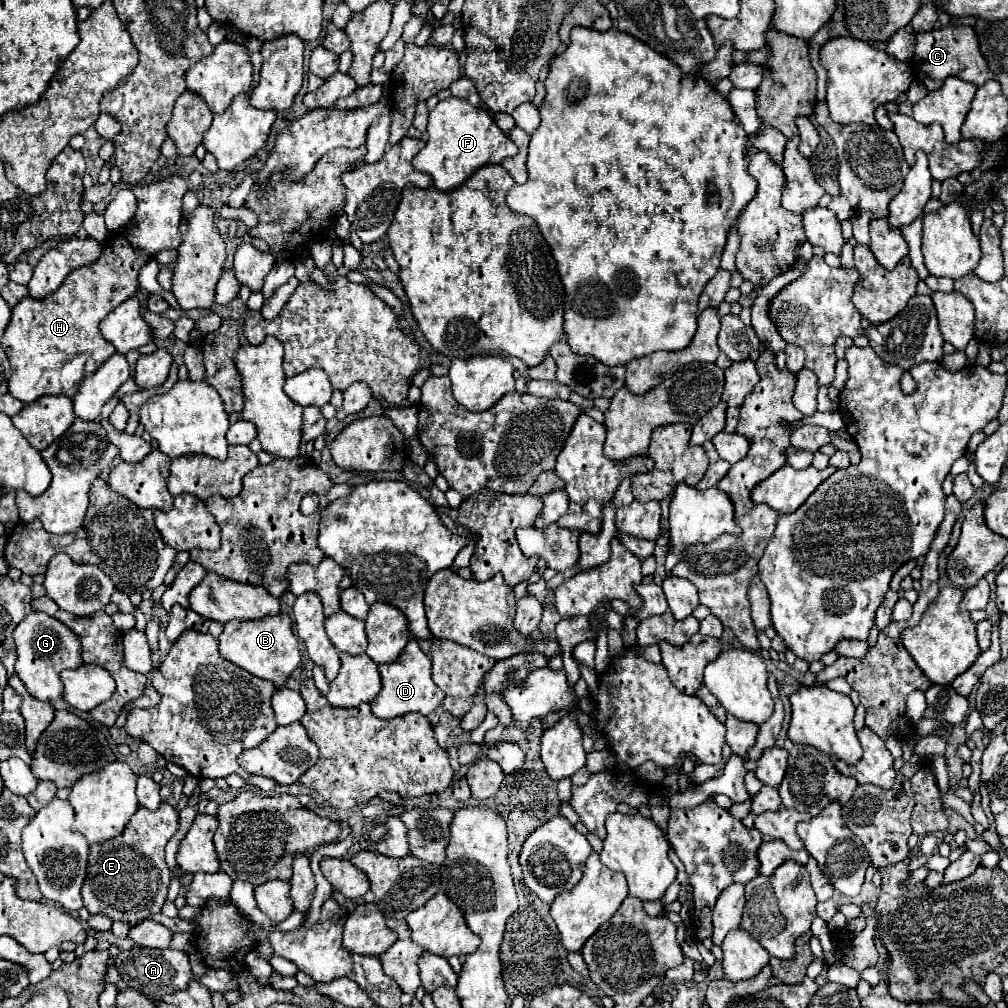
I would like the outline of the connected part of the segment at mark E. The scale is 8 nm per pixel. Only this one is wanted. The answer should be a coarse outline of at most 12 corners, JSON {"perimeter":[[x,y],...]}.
{"perimeter":[[138,808],[92,844],[90,914],[138,924],[166,902],[178,812]]}

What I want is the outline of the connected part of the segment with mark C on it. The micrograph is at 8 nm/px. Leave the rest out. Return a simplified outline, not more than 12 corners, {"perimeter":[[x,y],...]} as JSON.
{"perimeter":[[972,26],[916,34],[914,70],[930,90],[948,76],[992,80]]}

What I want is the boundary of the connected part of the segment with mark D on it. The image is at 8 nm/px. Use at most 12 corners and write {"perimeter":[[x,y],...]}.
{"perimeter":[[416,640],[380,664],[382,690],[370,702],[386,718],[424,716],[444,700],[430,658]]}

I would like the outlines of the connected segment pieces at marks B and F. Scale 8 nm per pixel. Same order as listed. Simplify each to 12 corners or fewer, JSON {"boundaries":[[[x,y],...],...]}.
{"boundaries":[[[288,614],[230,620],[226,660],[284,686],[300,664]],[[438,102],[412,166],[454,190],[516,156],[492,116]]]}

